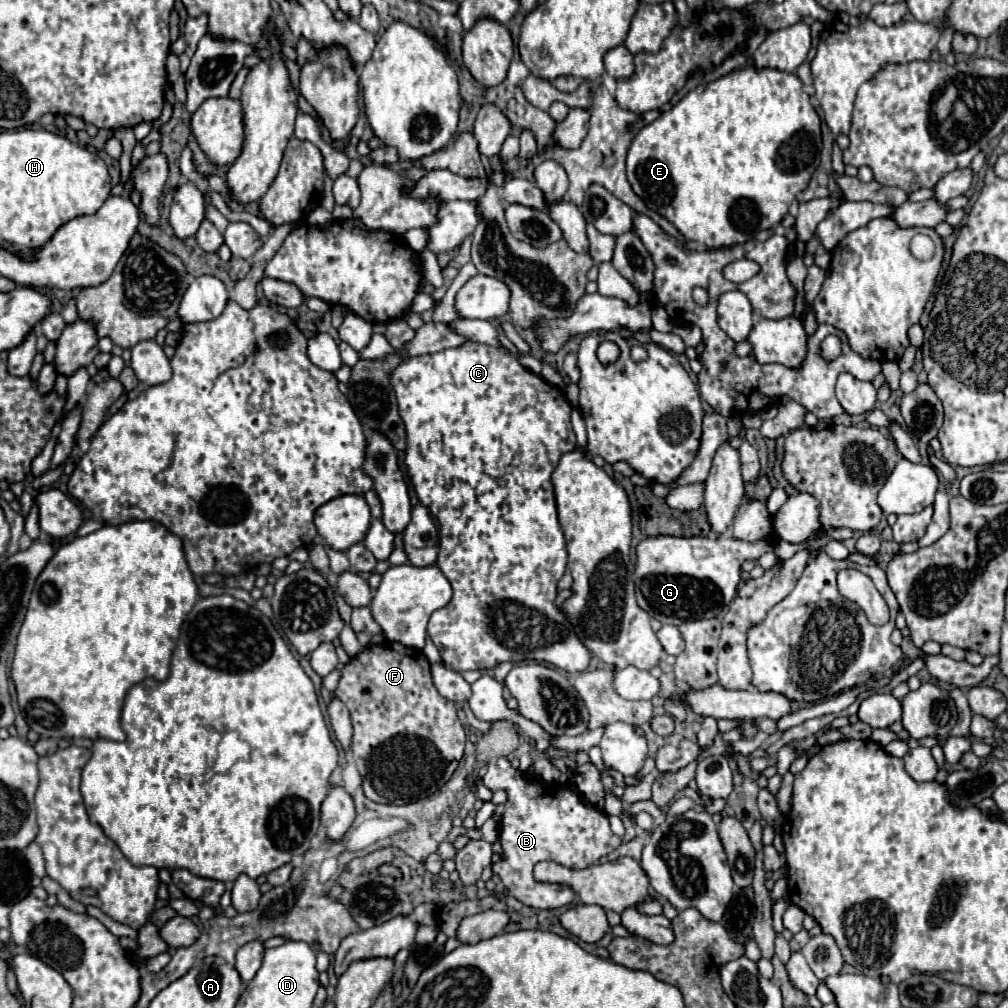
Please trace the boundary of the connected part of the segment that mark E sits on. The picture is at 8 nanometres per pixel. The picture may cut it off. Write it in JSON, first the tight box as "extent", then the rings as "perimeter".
{"extent":[627,68,821,250],"perimeter":[[[743,68],[743,70],[729,72],[727,76],[721,76],[713,82],[699,84],[693,92],[689,92],[671,110],[661,114],[655,122],[643,126],[635,134],[635,138],[631,142],[631,148],[629,148],[629,154],[627,154],[627,178],[629,178],[629,184],[633,186],[633,192],[651,210],[665,216],[683,234],[685,240],[699,242],[707,250],[733,248],[737,244],[749,242],[757,232],[763,232],[763,230],[769,230],[769,228],[777,226],[785,218],[785,214],[789,212],[789,206],[793,204],[797,192],[807,188],[811,174],[819,166],[819,154],[821,154],[821,120],[819,120],[815,108],[809,102],[809,94],[803,92],[801,80],[797,78],[797,74],[787,74],[787,72],[779,72],[779,70],[771,70],[771,68],[763,68],[763,70]]]}

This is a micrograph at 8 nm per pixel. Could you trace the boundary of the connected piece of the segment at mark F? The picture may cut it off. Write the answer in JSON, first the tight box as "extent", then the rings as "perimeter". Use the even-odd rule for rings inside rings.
{"extent":[335,640,465,804],"perimeter":[[[389,640],[367,646],[343,668],[335,696],[351,714],[351,752],[369,800],[409,804],[431,796],[453,776],[463,758],[465,728],[457,718],[455,702],[437,692],[421,650]]]}

